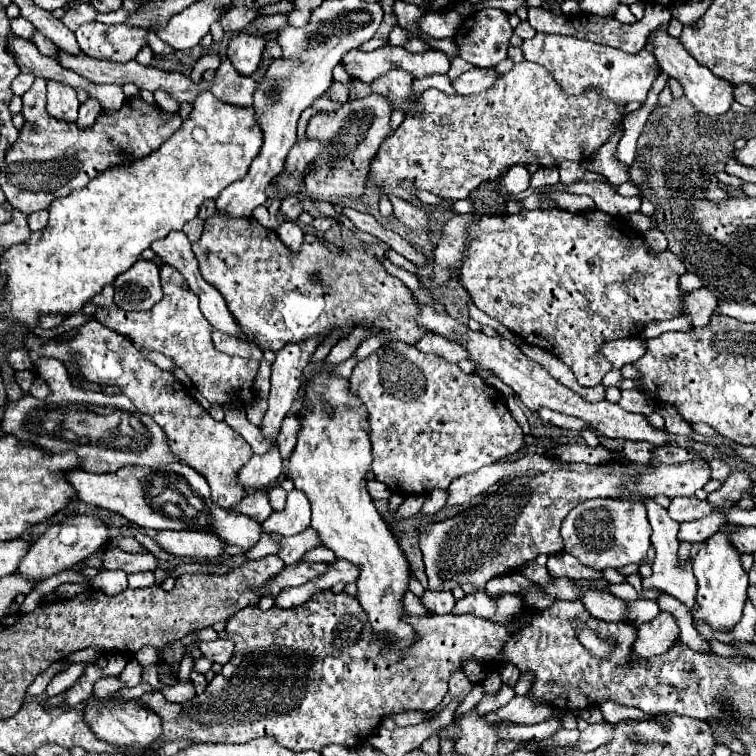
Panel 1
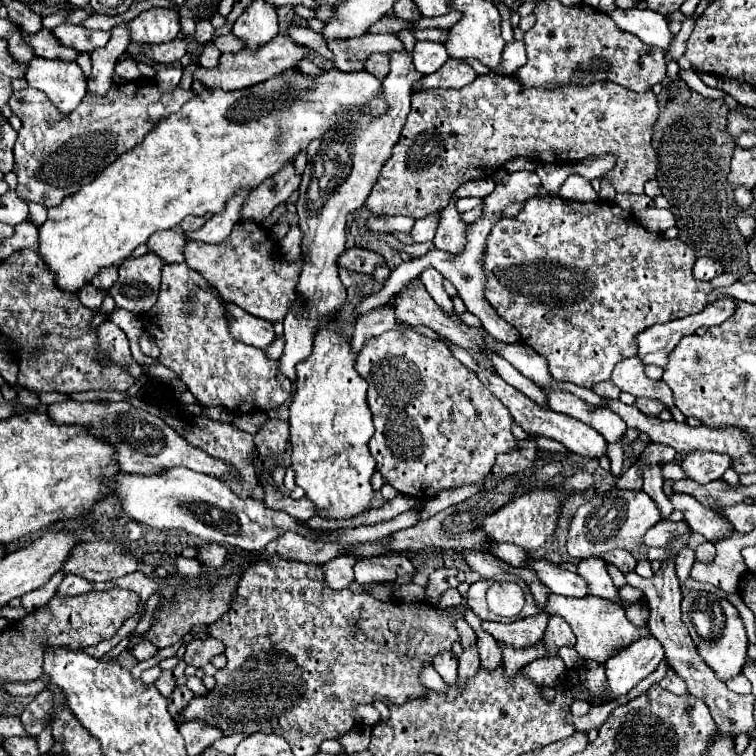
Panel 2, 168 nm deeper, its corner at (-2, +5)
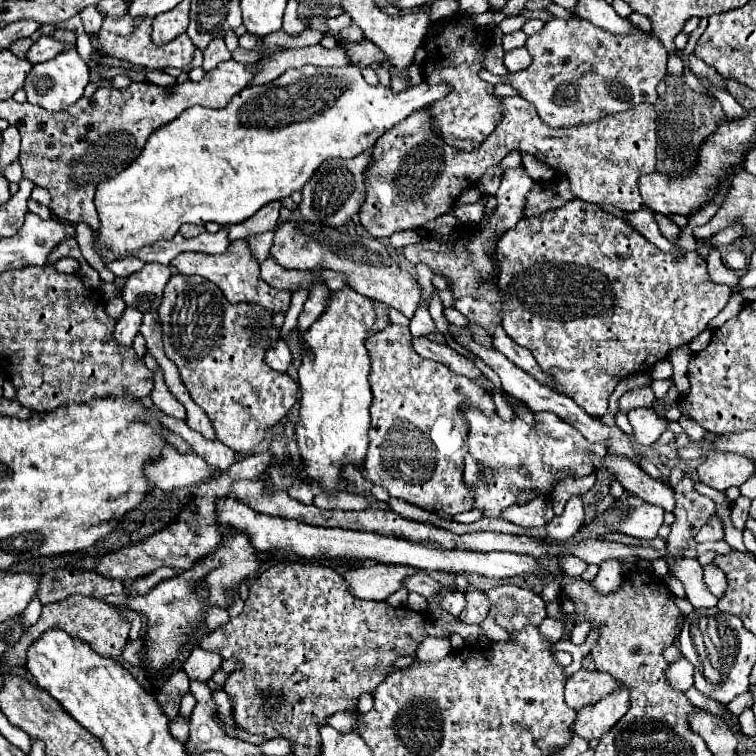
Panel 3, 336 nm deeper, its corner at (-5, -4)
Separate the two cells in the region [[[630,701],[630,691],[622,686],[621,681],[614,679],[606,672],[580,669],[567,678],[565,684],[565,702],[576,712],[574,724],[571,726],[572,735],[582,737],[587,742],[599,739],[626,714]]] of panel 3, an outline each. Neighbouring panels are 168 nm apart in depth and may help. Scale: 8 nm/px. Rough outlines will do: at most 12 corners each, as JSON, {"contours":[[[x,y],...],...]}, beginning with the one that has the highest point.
{"contours":[[[606,672],[567,678],[565,702],[576,713],[621,689]],[[623,686],[584,707],[572,735],[599,739],[626,714],[630,691]]]}

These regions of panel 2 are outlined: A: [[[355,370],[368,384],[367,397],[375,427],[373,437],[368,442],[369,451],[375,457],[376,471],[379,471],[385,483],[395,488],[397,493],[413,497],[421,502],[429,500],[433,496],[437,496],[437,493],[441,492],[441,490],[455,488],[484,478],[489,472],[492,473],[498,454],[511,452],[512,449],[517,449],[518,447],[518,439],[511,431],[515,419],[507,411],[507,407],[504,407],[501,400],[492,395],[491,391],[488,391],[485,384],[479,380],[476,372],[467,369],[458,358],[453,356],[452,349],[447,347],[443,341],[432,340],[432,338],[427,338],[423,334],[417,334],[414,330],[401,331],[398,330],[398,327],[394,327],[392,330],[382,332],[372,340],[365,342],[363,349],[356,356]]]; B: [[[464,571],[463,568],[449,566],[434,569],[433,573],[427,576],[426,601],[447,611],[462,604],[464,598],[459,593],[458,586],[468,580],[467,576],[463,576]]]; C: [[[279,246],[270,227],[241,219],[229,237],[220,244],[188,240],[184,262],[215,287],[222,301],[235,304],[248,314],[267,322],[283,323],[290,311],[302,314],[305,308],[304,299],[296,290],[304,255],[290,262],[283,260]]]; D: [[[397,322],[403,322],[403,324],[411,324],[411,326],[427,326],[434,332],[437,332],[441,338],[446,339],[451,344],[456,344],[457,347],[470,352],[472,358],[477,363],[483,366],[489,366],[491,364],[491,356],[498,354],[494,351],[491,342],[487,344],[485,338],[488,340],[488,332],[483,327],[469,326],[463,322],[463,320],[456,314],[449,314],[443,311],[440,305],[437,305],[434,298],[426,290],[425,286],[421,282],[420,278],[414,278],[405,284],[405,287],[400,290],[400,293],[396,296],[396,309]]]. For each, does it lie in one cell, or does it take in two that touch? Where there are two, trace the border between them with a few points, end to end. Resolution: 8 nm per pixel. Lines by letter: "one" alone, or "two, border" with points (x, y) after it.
A: one
B: two, border (457, 587), (447, 588), (436, 599), (437, 605)
C: one
D: one

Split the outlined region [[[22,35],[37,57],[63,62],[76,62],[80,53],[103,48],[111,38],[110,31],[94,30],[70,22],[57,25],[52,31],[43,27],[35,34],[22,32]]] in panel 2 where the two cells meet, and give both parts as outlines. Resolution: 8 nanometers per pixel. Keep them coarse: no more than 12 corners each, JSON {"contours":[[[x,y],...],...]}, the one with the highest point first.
{"contours":[[[70,22],[52,30],[59,43],[90,53],[103,48],[110,31]],[[43,27],[22,32],[37,57],[76,62],[79,49],[65,46]]]}

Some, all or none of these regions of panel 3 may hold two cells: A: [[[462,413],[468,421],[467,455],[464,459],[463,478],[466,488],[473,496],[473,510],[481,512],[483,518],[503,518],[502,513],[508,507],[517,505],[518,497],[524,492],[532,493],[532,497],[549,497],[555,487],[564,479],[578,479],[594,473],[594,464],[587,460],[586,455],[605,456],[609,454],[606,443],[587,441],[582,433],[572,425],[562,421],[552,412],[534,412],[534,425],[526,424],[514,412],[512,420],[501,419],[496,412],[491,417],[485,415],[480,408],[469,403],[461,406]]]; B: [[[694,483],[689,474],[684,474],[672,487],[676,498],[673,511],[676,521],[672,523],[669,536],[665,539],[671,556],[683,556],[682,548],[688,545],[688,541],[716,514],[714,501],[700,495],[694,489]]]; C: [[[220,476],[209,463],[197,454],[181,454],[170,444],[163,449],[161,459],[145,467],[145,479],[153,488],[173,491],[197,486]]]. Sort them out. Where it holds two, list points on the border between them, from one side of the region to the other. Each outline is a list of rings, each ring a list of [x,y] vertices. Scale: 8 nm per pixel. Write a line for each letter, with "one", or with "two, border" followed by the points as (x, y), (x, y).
A: one
B: one
C: one

